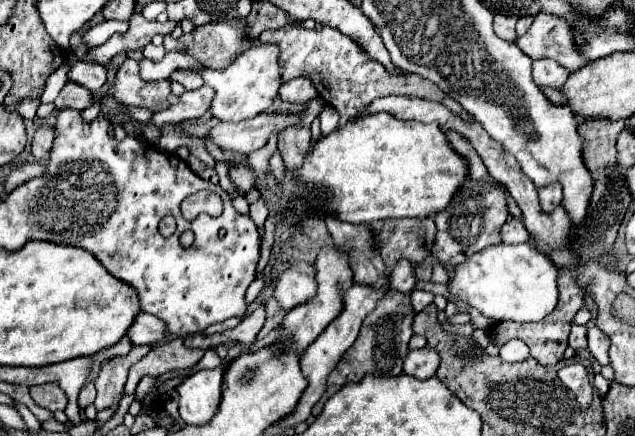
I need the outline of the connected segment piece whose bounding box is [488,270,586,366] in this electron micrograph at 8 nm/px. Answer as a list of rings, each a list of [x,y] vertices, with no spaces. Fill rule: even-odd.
[[[558,270],[558,304],[556,308],[542,320],[542,322],[532,322],[532,324],[520,324],[520,322],[496,322],[488,328],[488,338],[492,344],[502,346],[512,338],[518,338],[528,344],[532,358],[536,358],[542,366],[552,366],[558,364],[564,358],[564,350],[568,346],[568,336],[570,336],[570,326],[576,316],[576,312],[584,306],[584,296],[586,292],[578,286],[578,280],[574,278],[572,270]]]

